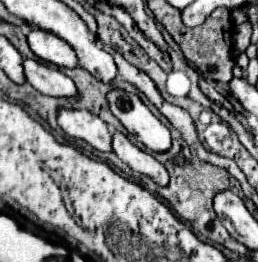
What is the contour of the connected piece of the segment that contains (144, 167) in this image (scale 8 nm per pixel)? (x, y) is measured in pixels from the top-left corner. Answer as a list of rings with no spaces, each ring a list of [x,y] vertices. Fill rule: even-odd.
[[[114,131],[114,139],[112,139],[112,147],[114,153],[136,173],[142,173],[146,177],[150,177],[156,185],[166,187],[168,185],[168,171],[164,169],[162,163],[158,163],[150,153],[142,151],[140,147],[136,147],[126,135],[116,133]]]

